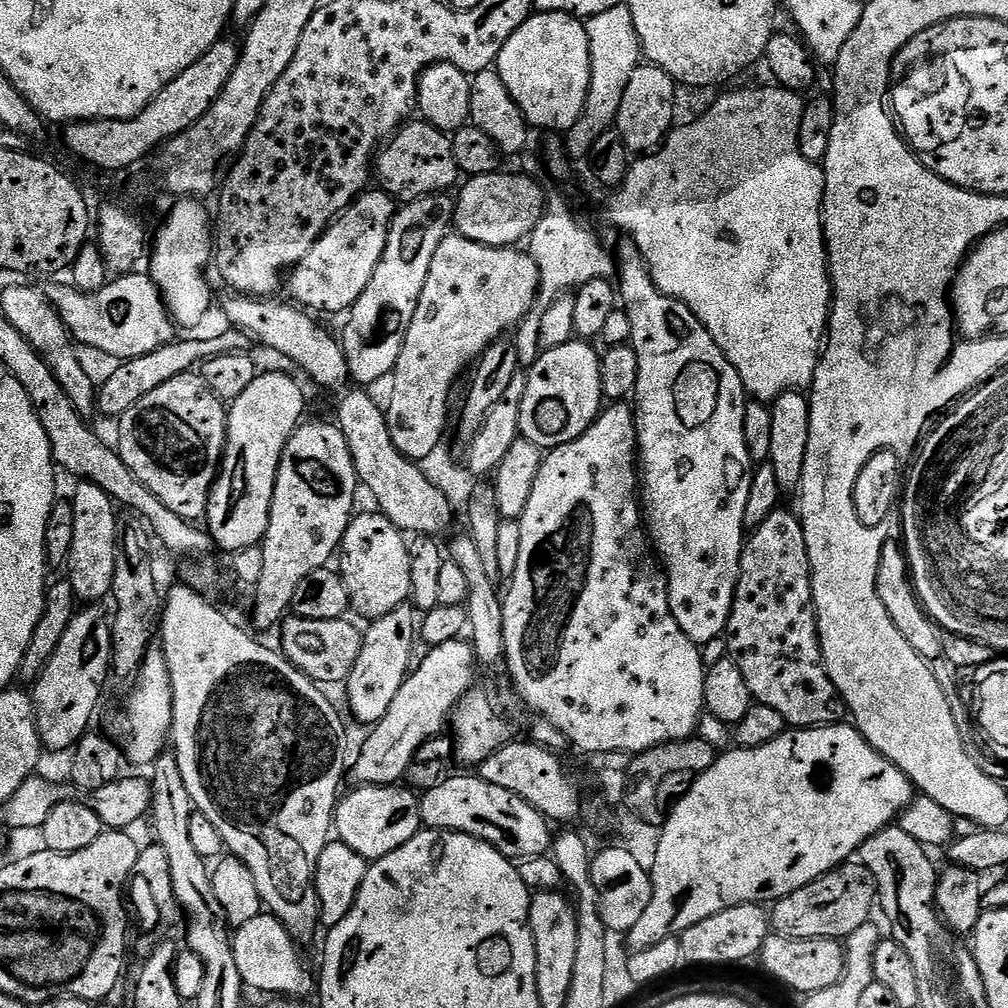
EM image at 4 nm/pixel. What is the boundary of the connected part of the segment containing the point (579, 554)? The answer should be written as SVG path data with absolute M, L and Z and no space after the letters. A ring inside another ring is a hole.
M616 402L611 406L605 407L598 417L590 426L590 430L586 430L586 434L582 434L574 442L566 442L562 446L551 449L545 455L542 462L542 470L538 470L538 479L534 482L534 491L530 493L530 502L526 502L526 510L520 516L520 529L522 530L522 546L518 549L518 570L514 570L514 574L510 577L512 584L502 596L504 606L504 638L506 644L506 661L507 675L512 675L512 684L516 687L516 692L536 711L537 717L550 721L558 730L562 730L562 734L568 740L569 745L574 749L581 748L588 754L606 753L608 751L620 751L635 754L645 752L656 747L657 744L672 744L675 740L687 740L695 733L701 716L704 715L706 709L704 706L704 673L706 671L706 659L702 653L701 645L694 643L690 638L686 638L686 634L678 626L678 622L674 618L674 614L668 605L668 578L662 567L661 561L654 555L653 545L650 543L649 537L646 535L645 525L642 523L642 508L638 503L638 445L636 443L636 417L633 409L627 403Z

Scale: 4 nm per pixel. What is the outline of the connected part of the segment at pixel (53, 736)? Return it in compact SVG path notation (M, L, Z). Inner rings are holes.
M88 606L84 608L85 612L80 610L75 613L62 634L62 642L58 642L54 654L50 654L46 666L36 677L34 681L36 689L31 689L30 692L32 705L36 711L36 729L40 735L40 742L50 752L75 748L78 741L93 727L92 715L95 714L96 707L100 704L100 691L103 690L108 678L110 679L112 633L106 616L104 620L103 614L96 608L99 607Z

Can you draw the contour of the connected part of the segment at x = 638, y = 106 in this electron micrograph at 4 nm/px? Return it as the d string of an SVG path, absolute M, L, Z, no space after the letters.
M641 63L630 74L630 83L626 85L626 94L622 94L622 106L618 109L618 118L614 128L622 134L629 153L648 154L664 143L674 125L674 92L676 81L655 64Z

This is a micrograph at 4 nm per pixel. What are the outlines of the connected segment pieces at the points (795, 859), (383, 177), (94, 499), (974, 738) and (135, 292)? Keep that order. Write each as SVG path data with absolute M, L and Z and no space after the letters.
M841 722L831 725L827 732L828 736L820 736L824 734L805 734L800 730L786 730L778 738L774 738L774 742L766 742L766 746L733 747L732 752L721 751L716 757L714 766L710 766L710 770L706 770L689 783L692 785L689 786L688 793L686 788L683 795L672 805L664 821L664 827L659 829L660 841L656 844L656 857L653 858L652 864L650 860L652 877L650 906L646 906L642 918L638 918L638 923L626 933L626 940L632 952L646 950L646 946L654 946L654 942L662 942L668 936L679 937L680 933L694 926L694 922L702 922L702 918L710 918L710 914L722 914L722 910L727 908L743 904L764 906L769 902L786 898L786 894L794 894L794 890L810 886L810 882L822 878L838 865L849 863L871 836L897 823L900 813L914 798L912 782L907 774L898 770L898 766L894 766L894 762L890 762L881 752L871 748L864 735L851 723Z
M420 118L405 123L404 127L379 149L374 160L375 183L380 183L377 185L382 191L397 202L447 193L452 190L448 188L457 187L461 176L461 170L454 162L449 133L440 132L433 124Z
M88 481L77 483L70 503L74 510L74 533L73 545L70 546L70 554L65 564L66 580L71 585L75 597L86 600L85 603L92 604L100 602L111 593L115 568L115 544L118 519L115 503L101 487L94 486Z
M889 542L884 545L884 549L880 555L880 561L878 562L876 589L878 590L878 598L882 598L882 606L886 606L886 614L890 614L890 618L894 622L894 626L898 628L899 633L906 638L906 642L909 642L911 648L916 653L923 657L924 660L931 662L930 667L935 674L935 680L941 686L946 700L951 706L954 724L958 727L959 737L962 739L964 751L966 751L966 754L969 755L979 768L985 769L989 767L989 757L981 754L981 748L972 718L967 713L965 707L958 706L958 698L961 693L959 689L956 689L956 680L954 678L956 670L949 661L942 658L939 629L926 615L925 609L922 607L916 595L916 589L913 581L910 579L908 558L905 549L899 543Z
M117 275L97 292L79 292L68 282L52 284L46 291L46 299L77 345L89 344L113 356L116 362L133 360L172 343L178 336L178 325L168 313L164 297L151 275L136 275Z

